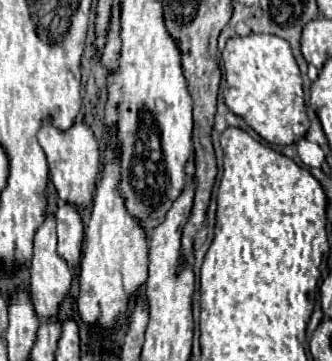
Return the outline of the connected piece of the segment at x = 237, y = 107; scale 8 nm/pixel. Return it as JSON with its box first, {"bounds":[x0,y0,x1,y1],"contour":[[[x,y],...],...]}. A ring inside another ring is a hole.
{"bounds":[222,33,310,145],"contour":[[[250,33],[246,37],[232,37],[222,51],[222,59],[228,83],[224,91],[228,109],[240,115],[272,145],[298,143],[306,135],[310,119],[306,115],[300,69],[290,51],[290,43],[278,35]]]}

